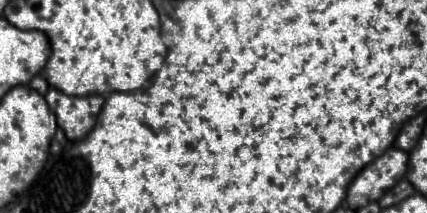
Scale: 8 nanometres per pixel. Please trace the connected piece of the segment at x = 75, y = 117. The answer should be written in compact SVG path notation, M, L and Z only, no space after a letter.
M54 88L48 90L46 102L58 118L58 126L72 142L84 140L94 128L104 106L104 96L66 96Z

